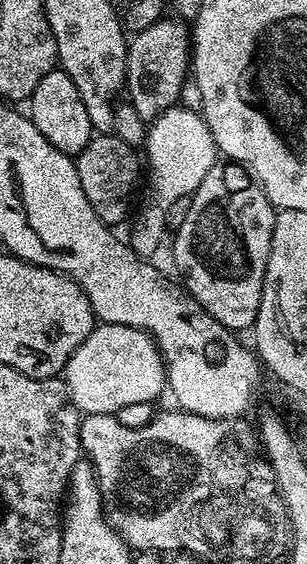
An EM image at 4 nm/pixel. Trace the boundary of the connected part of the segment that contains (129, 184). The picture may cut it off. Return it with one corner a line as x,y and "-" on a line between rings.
115,133
93,134
79,155
75,156
78,177
90,205
104,223
115,224
119,215
128,211
128,202
132,199
132,190
136,187
136,174
141,174
142,167
136,164
137,152
126,146

